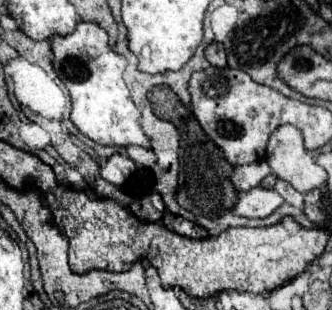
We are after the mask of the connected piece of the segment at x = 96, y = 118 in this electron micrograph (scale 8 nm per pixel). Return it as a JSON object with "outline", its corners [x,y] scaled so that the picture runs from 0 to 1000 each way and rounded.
{"outline":[[[241,68],[223,106],[193,119],[169,113],[151,126],[151,139],[163,171],[157,210],[169,242],[211,294],[217,313],[211,390],[235,410],[235,423],[301,468],[446,474],[452,455],[416,403],[422,358],[398,332],[392,294],[367,255],[380,190],[331,158],[319,100],[289,74]]]}

